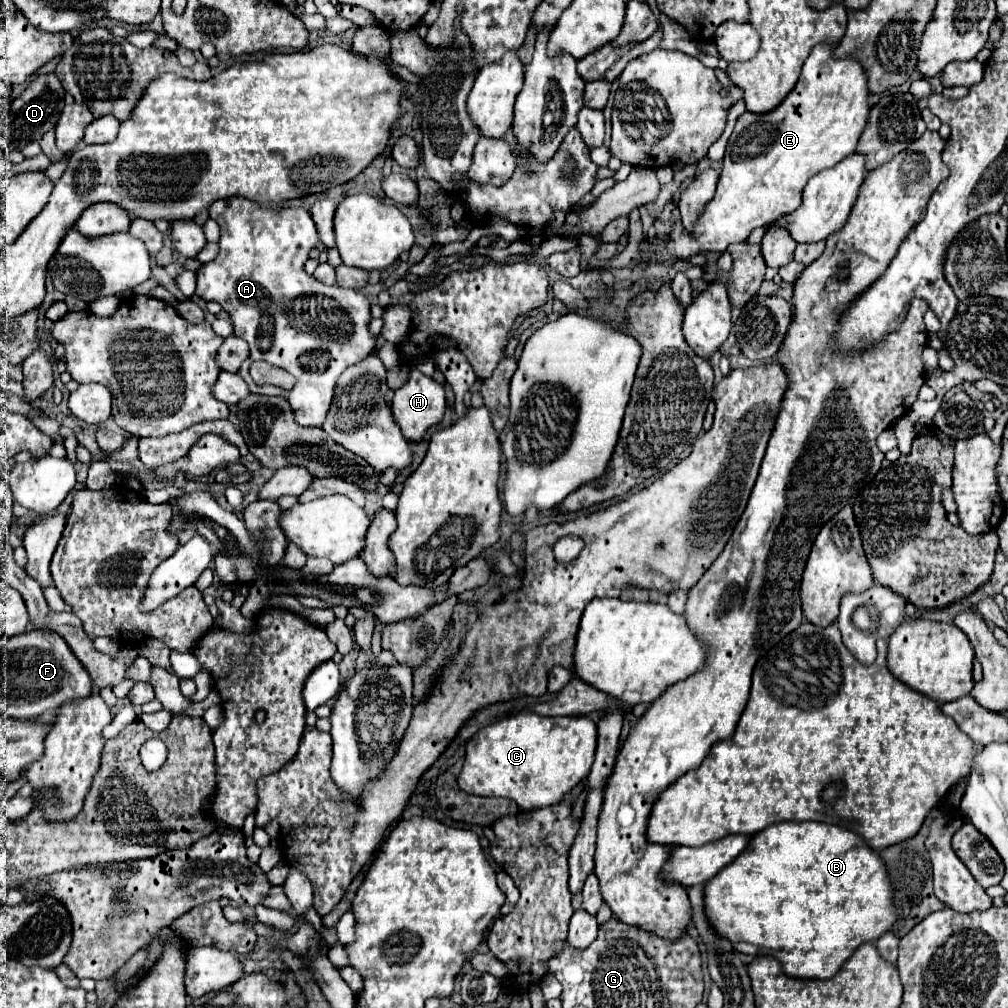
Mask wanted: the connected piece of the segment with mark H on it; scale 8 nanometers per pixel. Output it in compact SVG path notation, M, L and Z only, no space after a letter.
M409 365L409 379L403 383L403 387L399 387L393 395L391 401L391 409L395 415L397 425L401 427L405 439L409 441L421 441L425 431L439 423L443 419L443 411L445 411L445 387L441 383L437 383L433 377L423 375L415 365Z

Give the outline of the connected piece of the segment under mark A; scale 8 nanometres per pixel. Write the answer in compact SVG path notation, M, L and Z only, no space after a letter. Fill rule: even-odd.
M229 197L213 203L209 207L209 215L221 225L221 249L213 261L203 263L197 269L195 293L205 301L221 303L221 307L231 315L235 335L243 337L249 343L251 355L239 369L239 375L247 381L249 389L257 395L287 397L299 425L321 427L329 413L337 379L341 377L341 373L349 365L355 365L375 353L375 337L369 331L371 313L367 297L355 289L323 285L303 271L303 263L309 259L309 251L319 243L317 227L307 209L263 209L243 197ZM253 361L267 361L291 373L297 379L293 389L283 391L281 387L273 385L255 385L249 375L249 367Z

